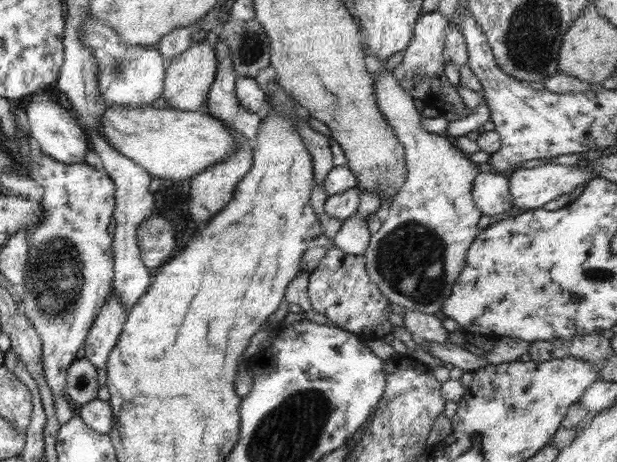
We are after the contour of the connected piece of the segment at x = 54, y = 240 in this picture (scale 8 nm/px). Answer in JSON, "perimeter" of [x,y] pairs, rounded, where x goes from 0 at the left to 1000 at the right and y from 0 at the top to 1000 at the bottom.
{"perimeter":[[[70,333],[53,342],[45,355],[44,372],[47,383],[63,398],[71,420],[66,433],[66,448],[70,448],[70,463],[65,483],[55,494],[53,509],[50,513],[52,526],[47,535],[44,550],[44,582],[41,582],[41,606],[37,619],[32,621],[32,630],[37,632],[37,647],[34,649],[34,662],[41,662],[41,684],[50,693],[60,723],[68,736],[68,790],[71,801],[71,816],[75,818],[79,840],[86,853],[102,853],[107,838],[107,814],[112,792],[120,779],[125,779],[125,762],[135,753],[136,736],[141,734],[141,725],[147,703],[152,699],[157,677],[164,671],[164,665],[177,649],[178,636],[183,628],[185,610],[185,561],[182,539],[182,487],[183,487],[183,461],[186,448],[186,398],[177,379],[164,374],[144,359],[139,351],[128,355],[100,355],[88,346],[86,342]]]}

